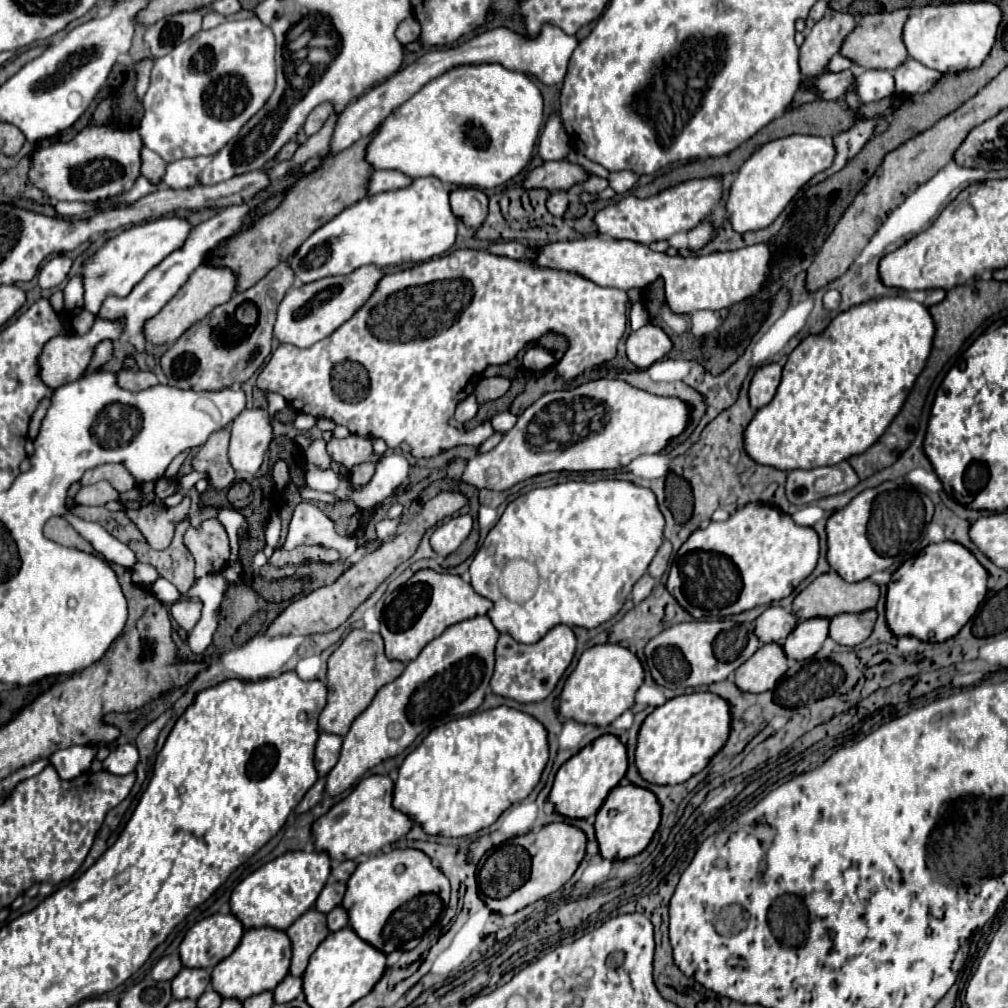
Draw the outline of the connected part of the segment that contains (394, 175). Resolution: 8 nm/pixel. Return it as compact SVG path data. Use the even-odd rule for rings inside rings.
M375 170L369 180L369 194L407 188L411 182L413 182L413 178L399 170Z

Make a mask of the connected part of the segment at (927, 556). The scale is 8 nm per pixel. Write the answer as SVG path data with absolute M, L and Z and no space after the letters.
M949 540L929 544L893 572L887 584L887 626L897 638L913 636L923 642L945 642L974 618L986 595L987 570L967 548Z

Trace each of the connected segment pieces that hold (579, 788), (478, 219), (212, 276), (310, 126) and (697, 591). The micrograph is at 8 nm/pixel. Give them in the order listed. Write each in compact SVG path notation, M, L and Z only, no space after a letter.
M605 734L579 750L575 756L571 756L561 768L559 768L559 780L563 784L555 784L549 794L549 802L553 802L555 812L567 818L581 818L587 820L589 816L595 816L601 808L607 794L619 784L619 780L627 772L627 748L621 744L615 736Z
M475 188L453 190L451 210L465 226L479 228L487 218L487 196Z
M201 264L191 276L189 280L179 288L179 292L167 302L167 306L155 316L151 318L151 322L147 322L145 326L145 334L153 344L165 344L165 342L175 342L191 324L195 324L197 320L203 320L215 306L227 302L231 298L231 294L235 292L237 286L237 274L231 268L217 268L211 264Z
M325 102L325 104L319 104L317 108L313 108L313 112L311 112L311 114L307 116L307 120L305 120L303 132L305 132L307 136L315 134L315 132L323 126L323 122L329 118L331 112L333 112L333 104L331 104L331 102Z
M747 504L729 516L727 522L711 522L707 528L695 530L679 548L677 560L669 570L667 590L695 620L719 620L741 614L755 606L779 602L789 596L815 568L819 558L819 536L813 528L799 526L789 514L771 504Z

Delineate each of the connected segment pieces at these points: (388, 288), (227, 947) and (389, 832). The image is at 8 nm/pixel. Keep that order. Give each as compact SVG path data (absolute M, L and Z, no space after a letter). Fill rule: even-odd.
M455 250L433 260L387 276L385 268L369 264L349 276L323 278L311 282L311 286L289 288L279 304L275 322L275 336L285 344L273 352L257 376L257 388L277 392L295 410L315 418L329 418L355 436L383 438L389 448L407 442L415 458L433 458L459 444L459 440L447 438L445 442L435 438L435 432L449 424L455 406L475 390L489 360L491 364L507 364L529 342L539 342L549 332L569 342L567 352L555 364L557 376L565 382L571 382L587 368L615 358L627 326L629 296L625 290L601 288L577 274L533 268L529 262L493 256L487 250Z
M213 914L203 918L185 934L179 956L187 968L213 968L227 958L243 936L243 924L233 914Z
M369 776L363 778L343 800L339 800L327 814L317 818L311 826L311 834L315 840L315 850L327 852L331 860L355 860L361 854L377 854L385 844L395 842L397 838L405 836L411 830L411 820L403 812L395 810L393 804L393 780L387 776Z

